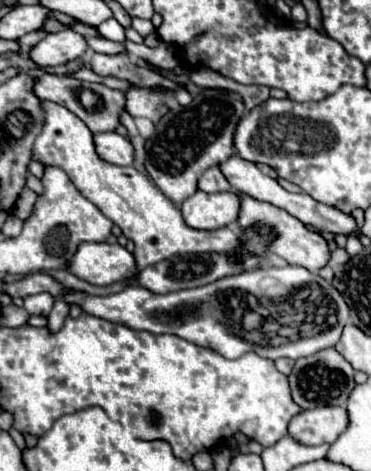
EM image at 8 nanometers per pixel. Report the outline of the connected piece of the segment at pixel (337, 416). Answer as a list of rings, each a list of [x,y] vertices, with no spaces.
[[[319,407],[297,413],[289,423],[289,435],[301,445],[321,445],[335,443],[345,427],[343,407]]]

